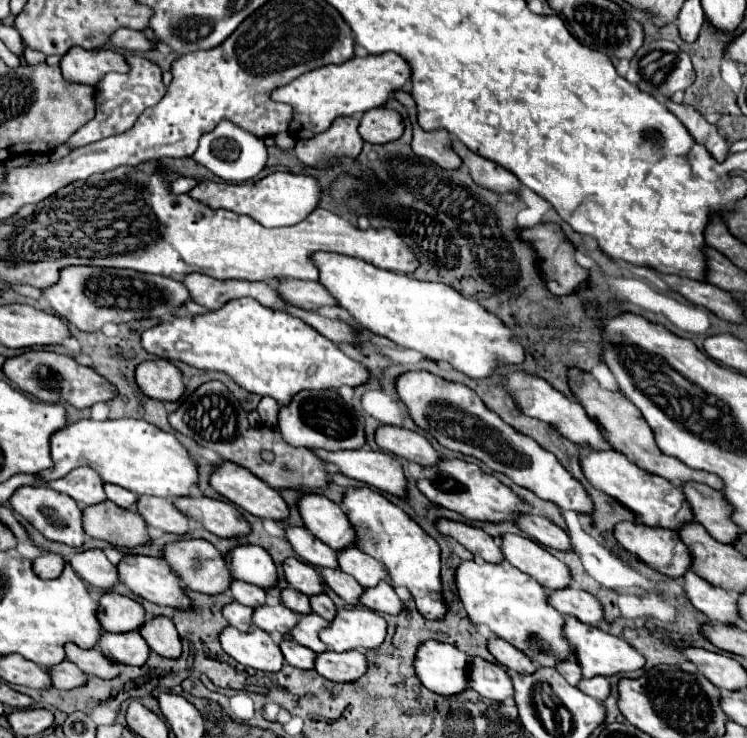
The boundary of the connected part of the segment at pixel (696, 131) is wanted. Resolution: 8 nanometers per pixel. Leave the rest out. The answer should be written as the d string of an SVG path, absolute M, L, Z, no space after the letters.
M669 102L667 108L685 124L685 128L693 134L693 138L711 152L711 156L717 162L723 162L727 158L727 142L725 142L725 138L697 110L681 106L681 104L673 104L673 102Z

